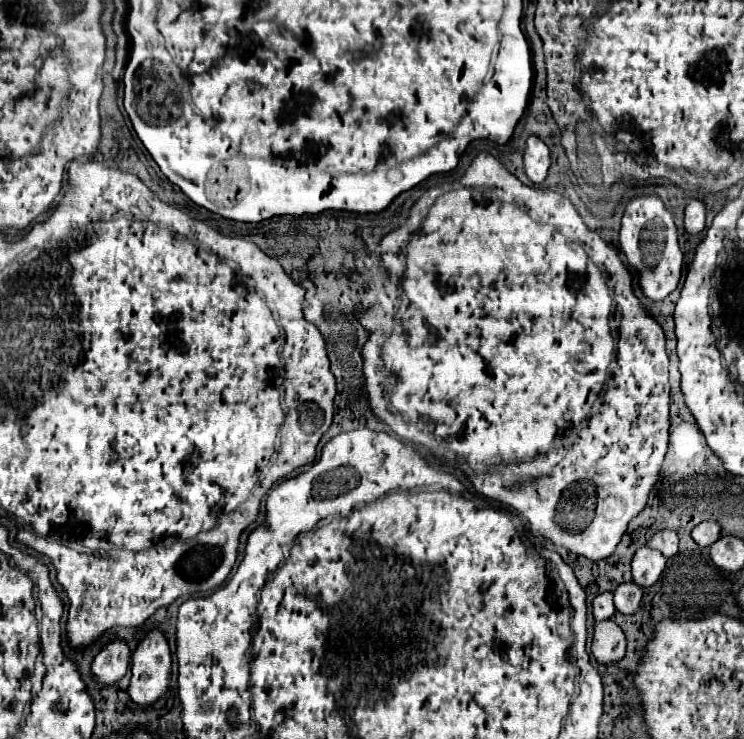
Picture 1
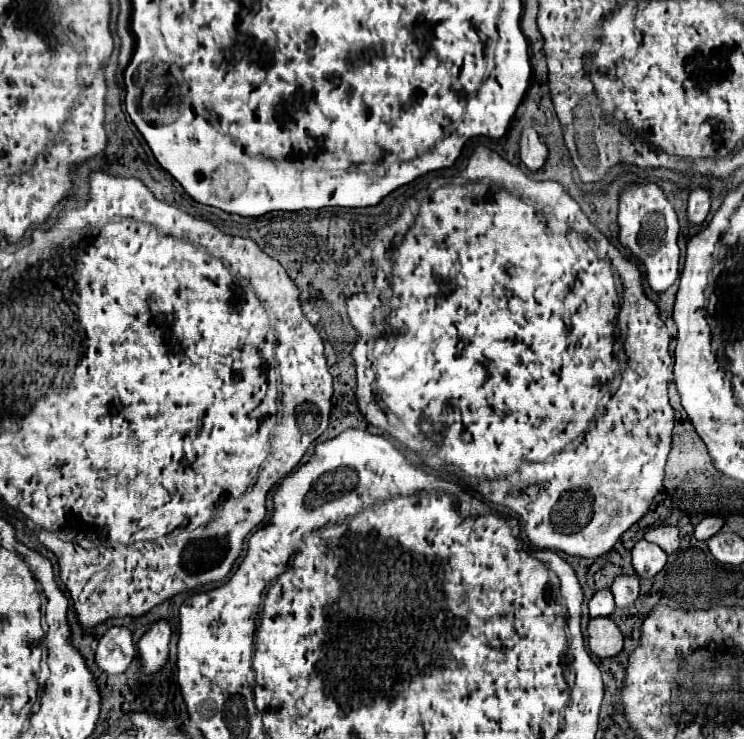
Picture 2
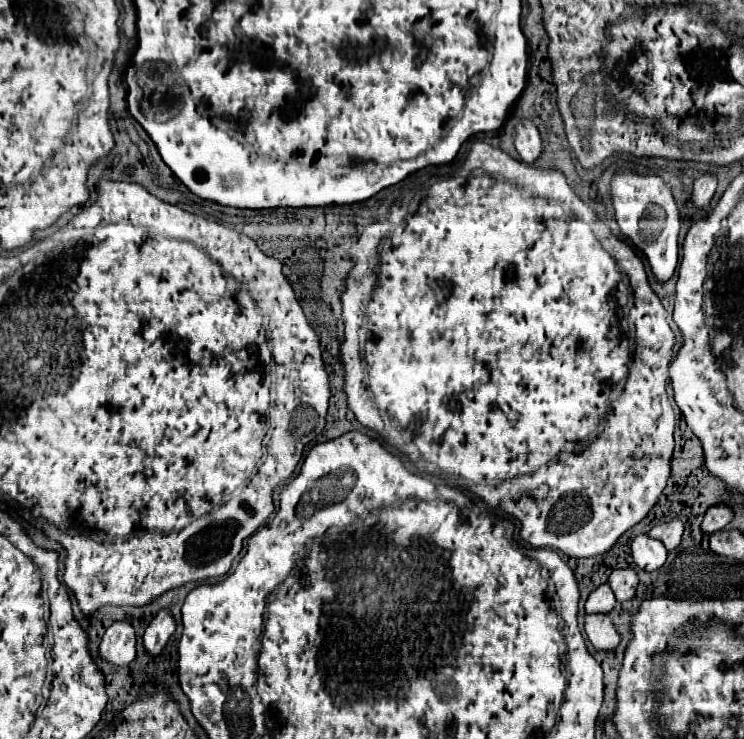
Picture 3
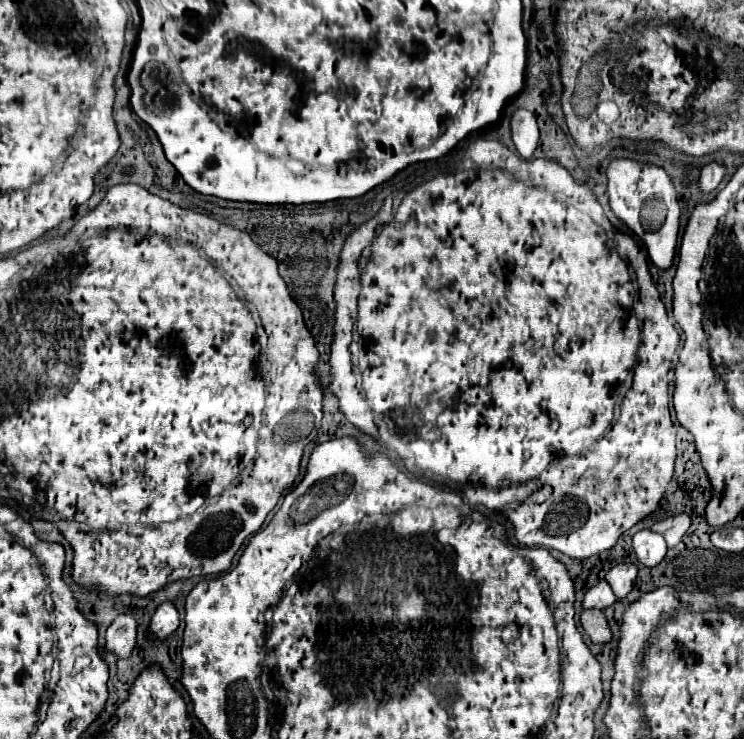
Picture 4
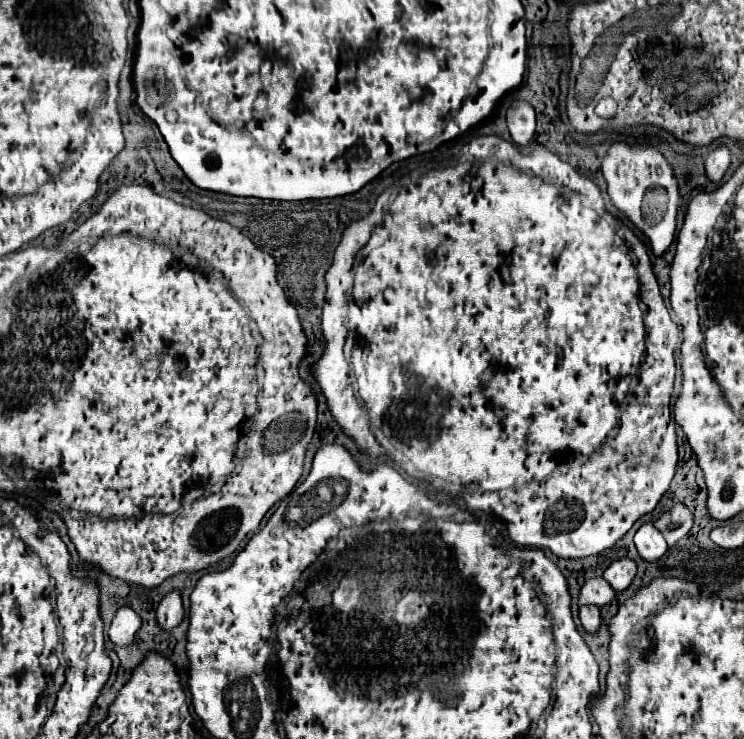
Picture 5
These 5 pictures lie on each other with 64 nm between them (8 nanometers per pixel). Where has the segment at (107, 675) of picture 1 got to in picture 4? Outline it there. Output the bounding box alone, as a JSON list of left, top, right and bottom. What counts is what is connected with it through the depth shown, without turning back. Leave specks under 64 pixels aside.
[104,614,136,658]

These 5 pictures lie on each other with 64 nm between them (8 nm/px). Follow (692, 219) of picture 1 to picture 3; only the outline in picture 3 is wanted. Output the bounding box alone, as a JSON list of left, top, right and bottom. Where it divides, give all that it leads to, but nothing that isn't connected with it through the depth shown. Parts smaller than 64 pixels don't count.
[692,174,716,208]

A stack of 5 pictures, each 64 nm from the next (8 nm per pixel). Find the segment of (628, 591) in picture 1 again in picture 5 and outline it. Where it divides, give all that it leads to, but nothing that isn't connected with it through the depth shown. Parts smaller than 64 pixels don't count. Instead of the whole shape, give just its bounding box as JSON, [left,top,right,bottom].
[604,558,636,592]

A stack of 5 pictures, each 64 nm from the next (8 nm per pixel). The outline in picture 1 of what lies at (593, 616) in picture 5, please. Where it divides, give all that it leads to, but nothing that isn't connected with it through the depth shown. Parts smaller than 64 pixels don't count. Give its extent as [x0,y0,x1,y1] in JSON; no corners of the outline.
[592,620,626,664]

